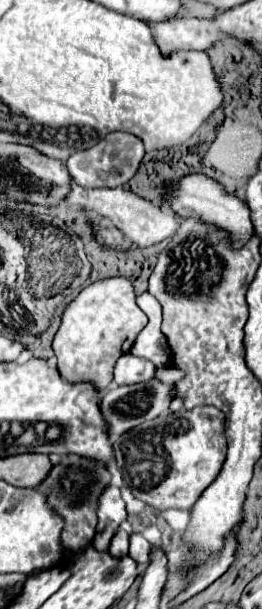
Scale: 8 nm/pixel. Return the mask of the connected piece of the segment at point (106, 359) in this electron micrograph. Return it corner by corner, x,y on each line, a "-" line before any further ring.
110,277
106,281
96,281
82,289
64,309
62,325
54,337
54,353
58,359
58,369
68,381
92,381
104,391
112,381
112,369
118,357
126,355
140,333
140,329
148,323
146,315
136,305
136,295
128,277

